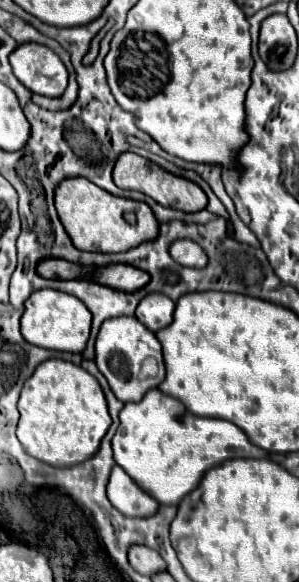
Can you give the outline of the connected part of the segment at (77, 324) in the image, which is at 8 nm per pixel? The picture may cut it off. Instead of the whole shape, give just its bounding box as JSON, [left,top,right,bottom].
[21,290,91,354]

